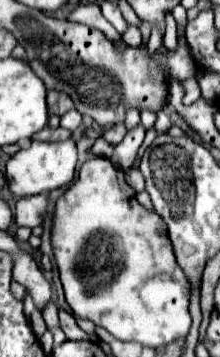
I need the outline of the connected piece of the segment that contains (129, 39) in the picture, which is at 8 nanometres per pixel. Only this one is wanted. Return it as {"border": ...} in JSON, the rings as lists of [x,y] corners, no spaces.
{"border":[[[130,26],[122,38],[132,48],[140,48],[142,46],[142,34],[140,34],[140,30],[136,26]]]}

